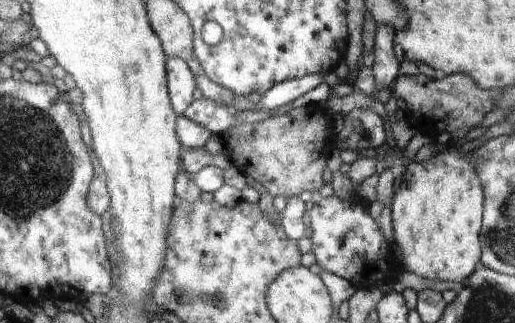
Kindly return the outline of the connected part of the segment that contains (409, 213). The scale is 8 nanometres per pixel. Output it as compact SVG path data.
M450 146L450 149L443 151L430 160L422 162L412 161L407 167L401 170L402 182L397 192L394 193L392 202L389 204L392 214L392 228L395 246L401 250L401 264L411 274L417 274L425 280L445 280L445 282L465 281L475 273L475 266L479 264L479 230L481 230L481 212L483 212L483 190L480 177L477 176L477 166L473 164L470 153L461 154L457 152L458 146Z

